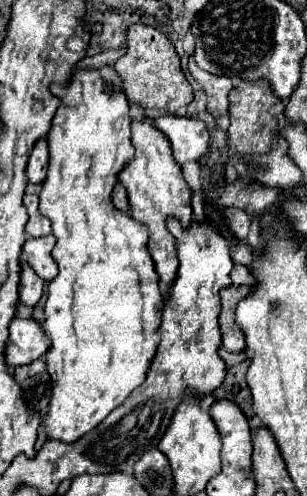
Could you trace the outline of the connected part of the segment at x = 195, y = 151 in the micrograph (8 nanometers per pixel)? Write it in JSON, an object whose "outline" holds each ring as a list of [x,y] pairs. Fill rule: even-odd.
{"outline":[[[160,115],[154,119],[154,127],[170,141],[172,155],[178,163],[200,161],[208,153],[208,129],[198,119]]]}

